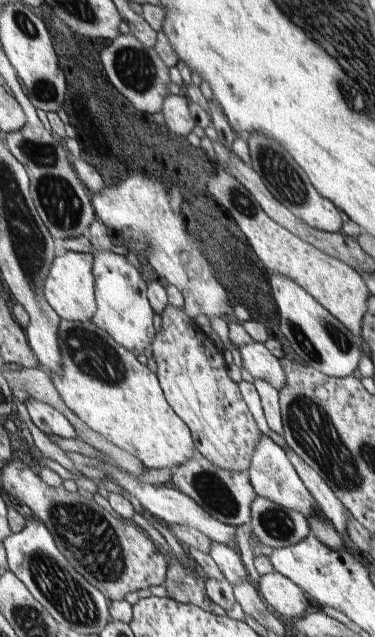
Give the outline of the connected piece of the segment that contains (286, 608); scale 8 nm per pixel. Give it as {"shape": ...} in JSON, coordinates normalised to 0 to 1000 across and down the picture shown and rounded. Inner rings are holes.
{"shape":[[[744,896],[691,906],[688,923],[699,939],[749,967],[797,972],[824,958],[819,951],[837,951],[816,929]]]}

